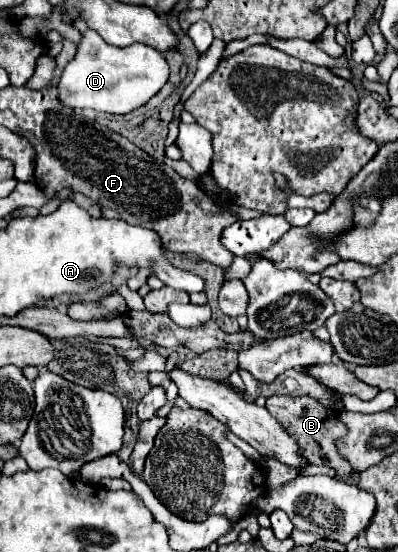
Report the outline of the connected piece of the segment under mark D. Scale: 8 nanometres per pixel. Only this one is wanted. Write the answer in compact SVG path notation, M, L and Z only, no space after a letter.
M86 30L78 44L76 56L66 64L58 84L58 98L70 108L92 108L108 114L128 114L144 106L168 80L168 64L164 56L144 44L114 48L106 44L98 32Z

